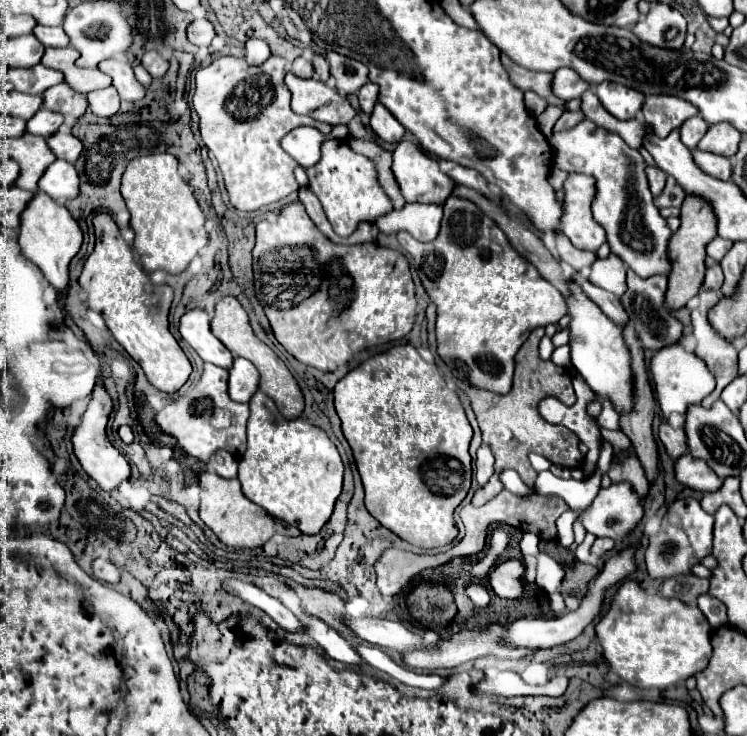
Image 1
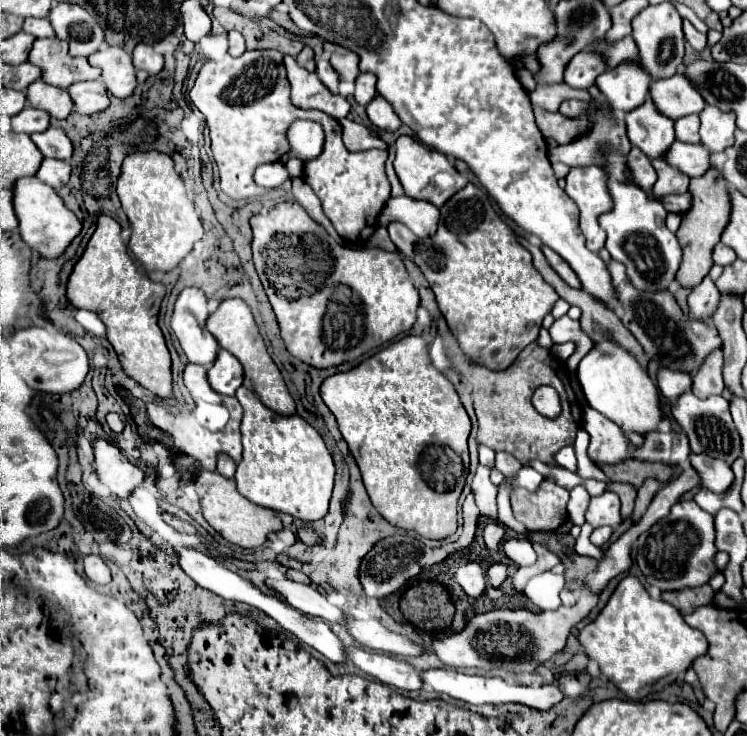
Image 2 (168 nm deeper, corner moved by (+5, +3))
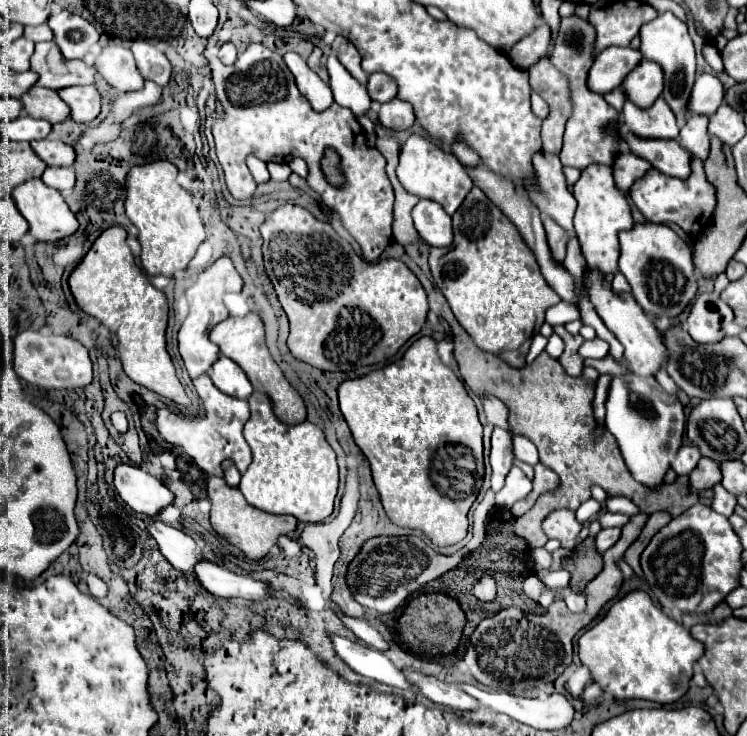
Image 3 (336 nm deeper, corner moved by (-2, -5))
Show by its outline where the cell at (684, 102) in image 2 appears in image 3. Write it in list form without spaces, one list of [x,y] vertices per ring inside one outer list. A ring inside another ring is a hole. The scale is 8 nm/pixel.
[[[702,74],[696,78],[692,86],[690,100],[688,100],[688,112],[712,116],[722,104],[722,100],[724,100],[724,88],[720,80],[712,74]]]

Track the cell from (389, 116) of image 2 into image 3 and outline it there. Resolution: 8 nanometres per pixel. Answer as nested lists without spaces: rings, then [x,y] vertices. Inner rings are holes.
[[[394,98],[392,102],[380,106],[378,120],[390,130],[408,130],[414,124],[414,112],[408,102]]]

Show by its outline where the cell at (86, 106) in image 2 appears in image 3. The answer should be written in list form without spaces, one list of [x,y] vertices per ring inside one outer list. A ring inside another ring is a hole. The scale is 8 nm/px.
[[[70,86],[58,92],[72,108],[70,118],[76,122],[92,122],[100,114],[100,94],[96,86]]]

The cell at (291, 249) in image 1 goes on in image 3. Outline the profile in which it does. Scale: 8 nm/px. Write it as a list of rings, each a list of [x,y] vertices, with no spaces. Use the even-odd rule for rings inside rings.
[[[294,204],[276,208],[260,226],[260,234],[264,238],[262,252],[266,274],[290,320],[288,348],[294,358],[318,370],[350,372],[392,358],[402,344],[422,330],[428,314],[428,298],[418,278],[404,262],[394,258],[372,264],[364,262],[346,240],[338,238],[328,222],[316,220],[308,210]]]

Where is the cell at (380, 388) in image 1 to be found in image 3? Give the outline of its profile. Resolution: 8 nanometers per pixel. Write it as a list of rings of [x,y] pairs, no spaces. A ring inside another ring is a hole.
[[[420,336],[398,362],[362,378],[344,380],[338,386],[338,402],[356,446],[370,462],[372,478],[390,522],[424,532],[436,546],[452,546],[464,540],[468,530],[466,514],[484,476],[482,424],[462,380],[436,354],[434,338]]]

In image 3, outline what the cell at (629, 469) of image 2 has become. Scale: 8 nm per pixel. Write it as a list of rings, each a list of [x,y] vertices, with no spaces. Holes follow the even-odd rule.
[[[424,274],[418,276],[418,280],[422,282],[428,294],[430,310],[442,320],[446,320],[454,332],[454,358],[458,362],[462,382],[470,386],[476,394],[488,392],[502,400],[510,410],[508,422],[512,430],[530,438],[540,452],[540,462],[560,476],[561,484],[558,489],[540,496],[530,512],[515,519],[513,532],[518,538],[524,538],[528,542],[530,550],[544,546],[548,540],[540,528],[542,516],[546,516],[548,510],[556,508],[576,510],[584,500],[590,498],[592,484],[602,486],[610,496],[620,494],[630,498],[646,514],[668,510],[674,518],[694,506],[700,496],[712,498],[712,490],[704,490],[698,496],[688,494],[688,476],[678,476],[672,484],[662,484],[660,488],[648,488],[632,478],[630,470],[626,468],[626,462],[622,460],[620,448],[616,446],[616,438],[608,430],[602,434],[602,438],[592,438],[592,430],[596,428],[596,420],[592,414],[592,398],[594,384],[598,380],[598,372],[594,368],[584,368],[584,374],[580,378],[572,378],[564,372],[560,362],[550,358],[546,352],[542,352],[532,364],[526,364],[524,368],[510,368],[498,356],[480,350],[472,342],[466,330],[456,322],[442,292],[434,292],[438,288]]]

